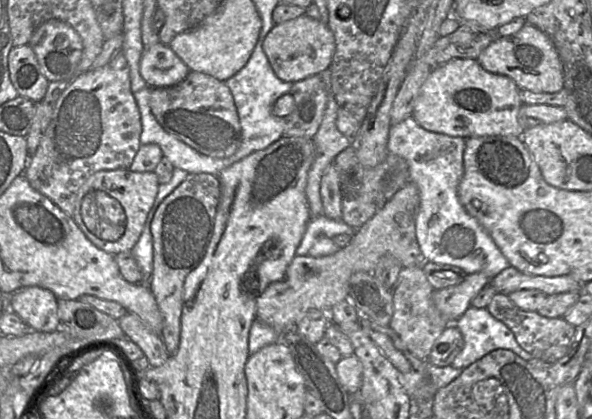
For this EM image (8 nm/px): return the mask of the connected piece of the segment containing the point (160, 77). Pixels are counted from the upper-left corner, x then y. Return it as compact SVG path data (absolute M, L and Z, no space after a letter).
M161 42L144 49L140 74L151 88L170 87L183 81L189 74L188 66L169 45Z

